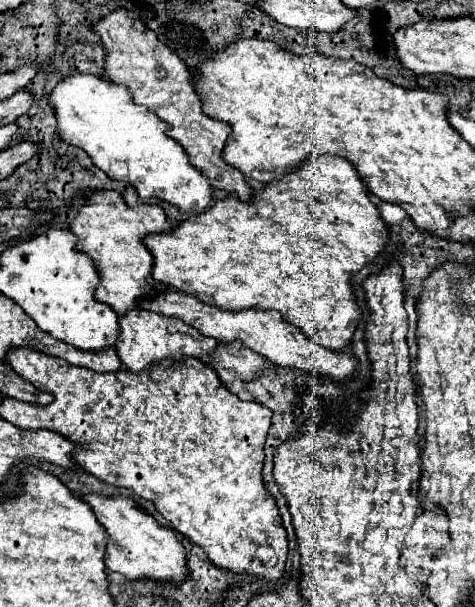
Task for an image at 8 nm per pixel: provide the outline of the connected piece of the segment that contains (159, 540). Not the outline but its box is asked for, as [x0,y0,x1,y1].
[84,495,186,583]

